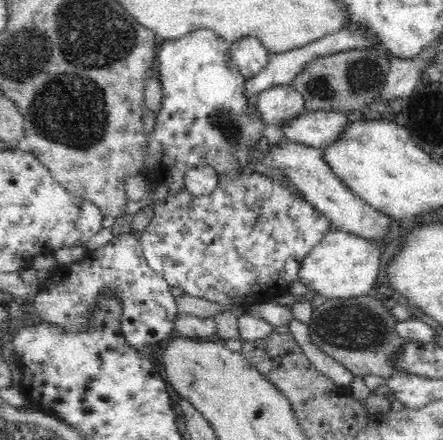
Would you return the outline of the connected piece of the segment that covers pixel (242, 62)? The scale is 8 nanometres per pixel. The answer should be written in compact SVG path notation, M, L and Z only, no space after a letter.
M248 35L233 42L230 47L230 56L233 65L246 78L258 74L269 62L268 49L262 41L254 35Z

